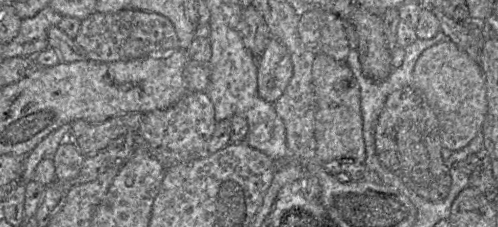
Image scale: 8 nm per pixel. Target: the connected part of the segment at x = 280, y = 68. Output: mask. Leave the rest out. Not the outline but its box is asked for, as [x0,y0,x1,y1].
[257,37,293,103]

